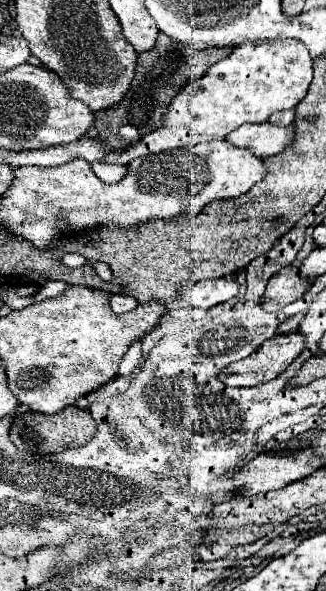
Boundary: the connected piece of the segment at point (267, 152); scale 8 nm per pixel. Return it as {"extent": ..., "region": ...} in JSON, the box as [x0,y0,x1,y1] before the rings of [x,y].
{"extent":[226,122,296,158],"region":[[[260,122],[260,124],[242,124],[242,128],[230,132],[226,140],[240,148],[250,148],[262,158],[268,158],[290,146],[294,136],[296,128],[292,124],[274,126],[270,122]]]}

